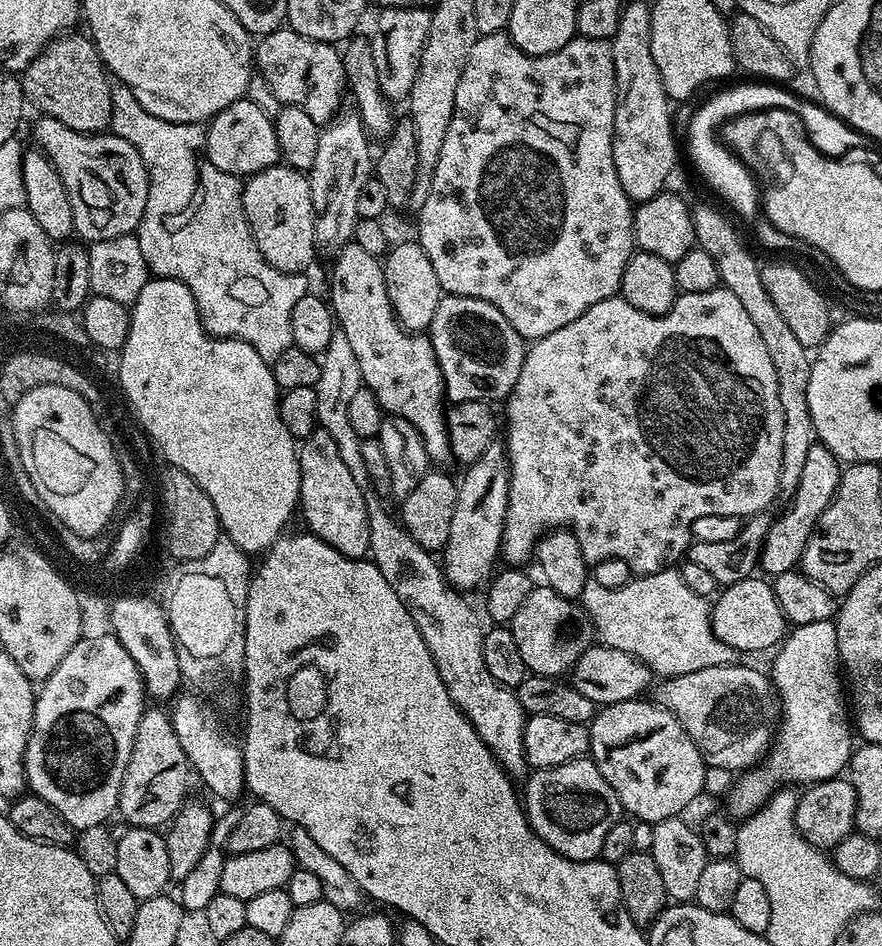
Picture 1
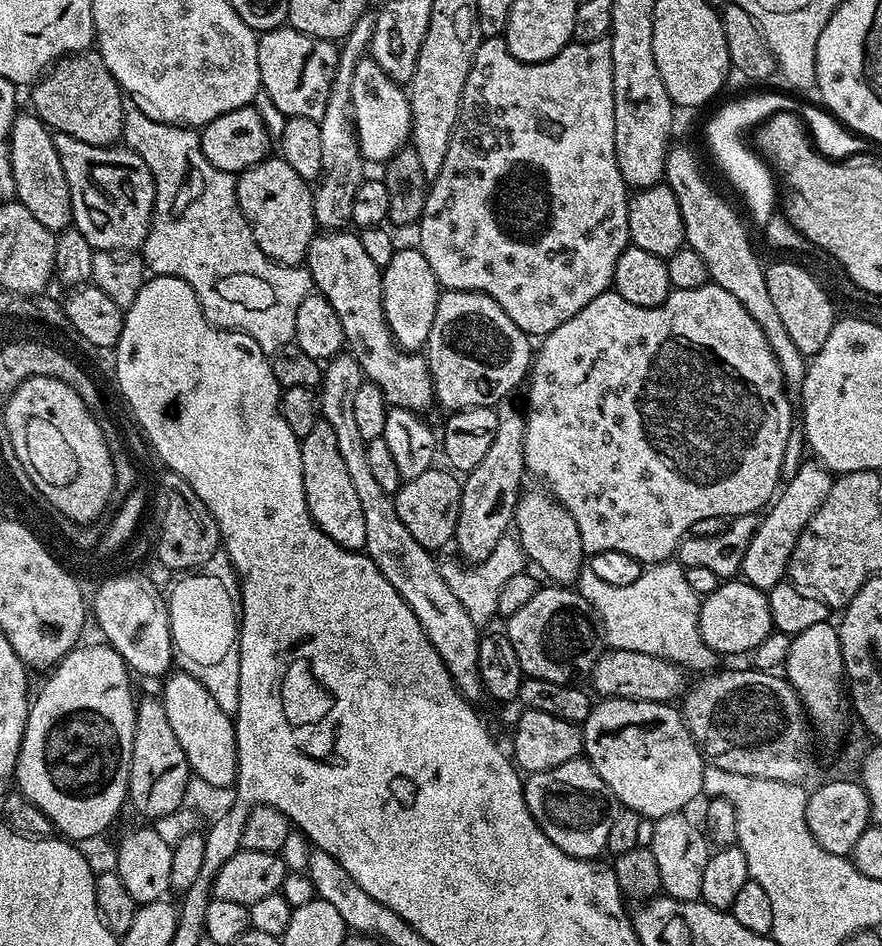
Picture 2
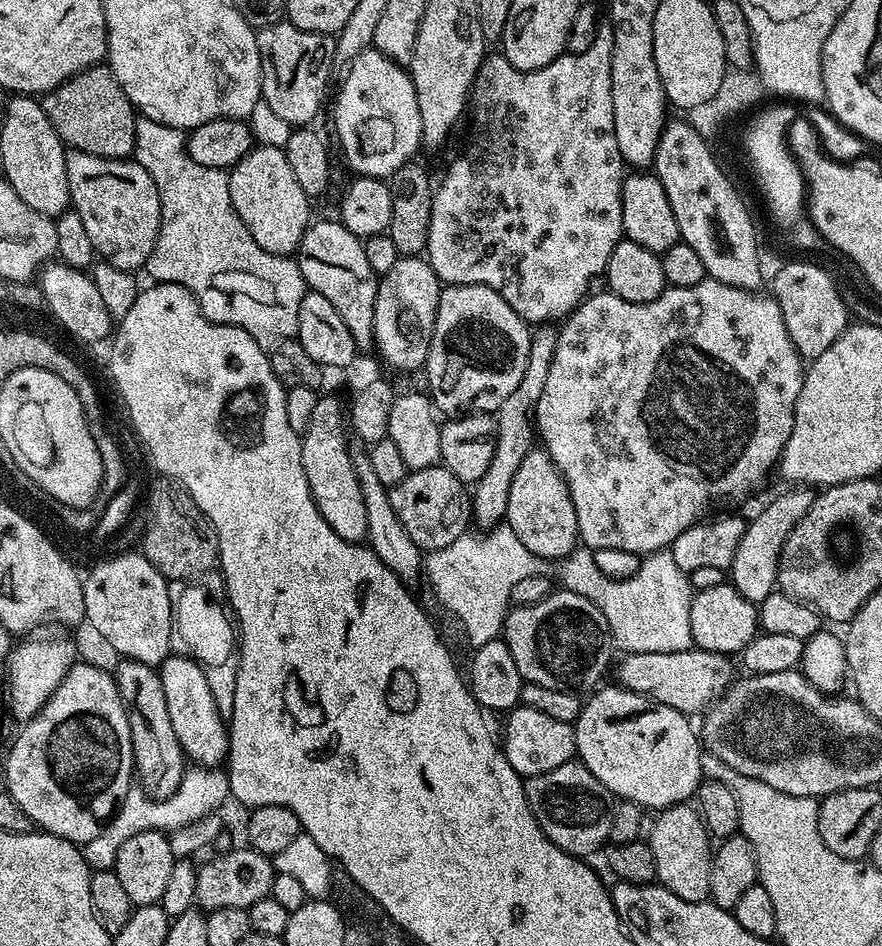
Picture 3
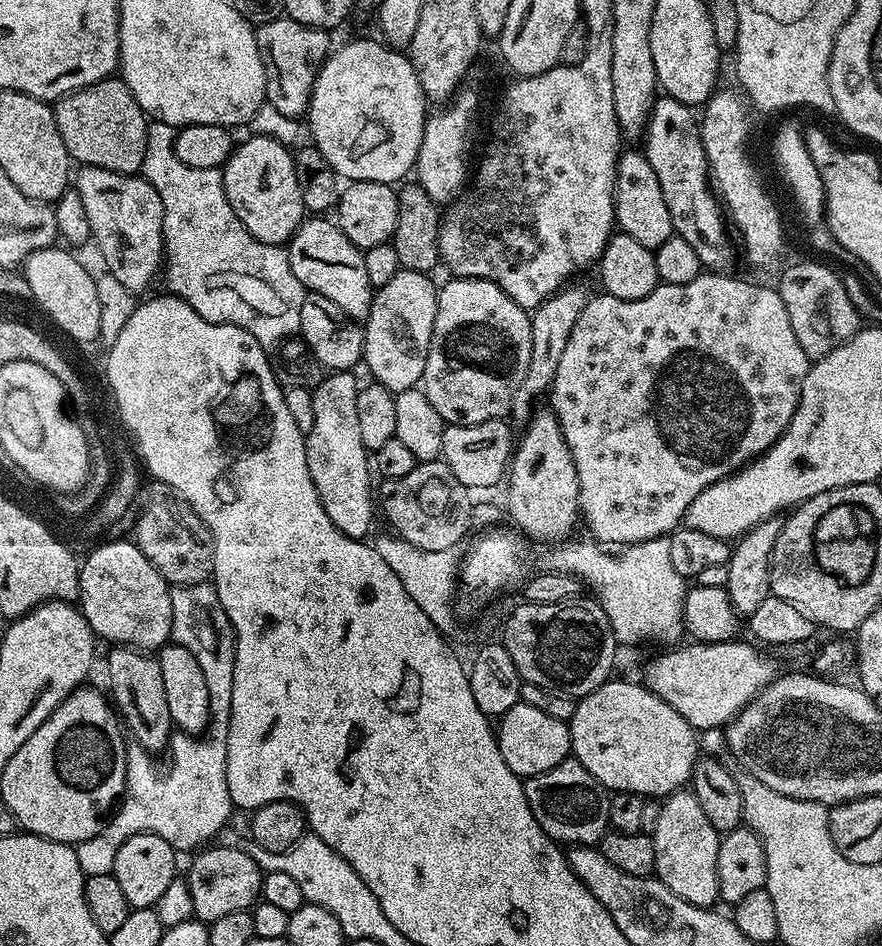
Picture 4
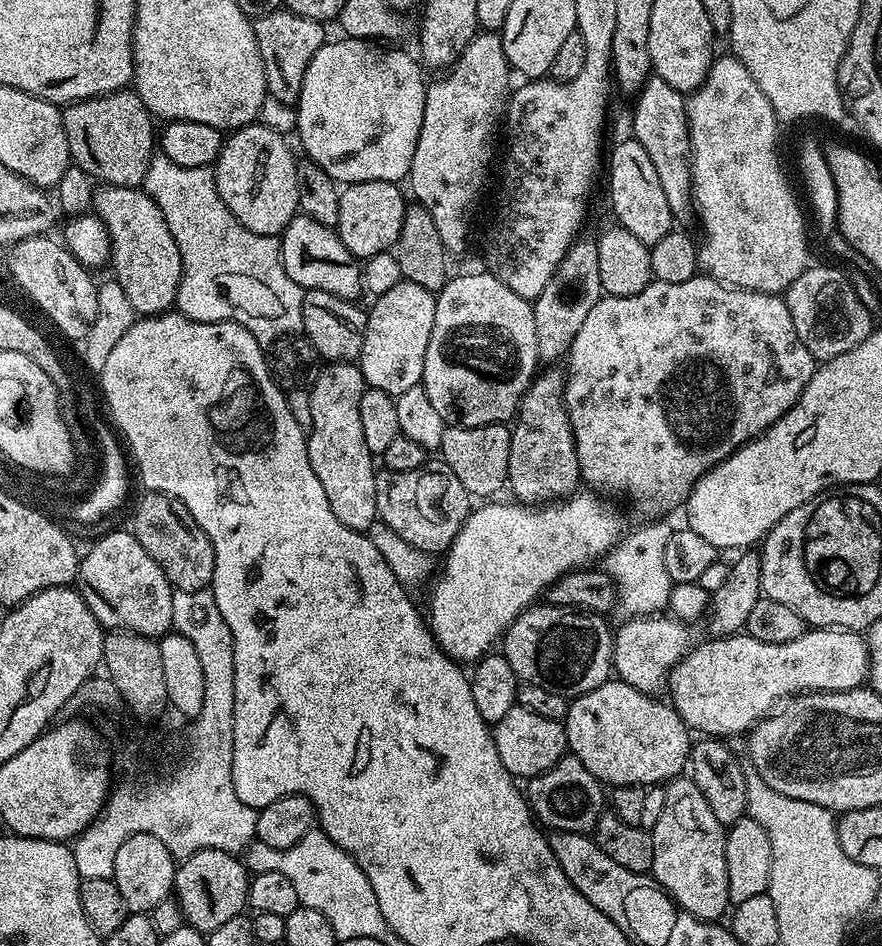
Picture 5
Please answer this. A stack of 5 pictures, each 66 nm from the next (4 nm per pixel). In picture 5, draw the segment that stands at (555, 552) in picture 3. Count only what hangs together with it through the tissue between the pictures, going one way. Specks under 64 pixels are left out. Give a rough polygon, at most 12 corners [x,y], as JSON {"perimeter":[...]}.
{"perimeter":[[563,367],[516,409],[507,487],[543,506],[581,483]]}

